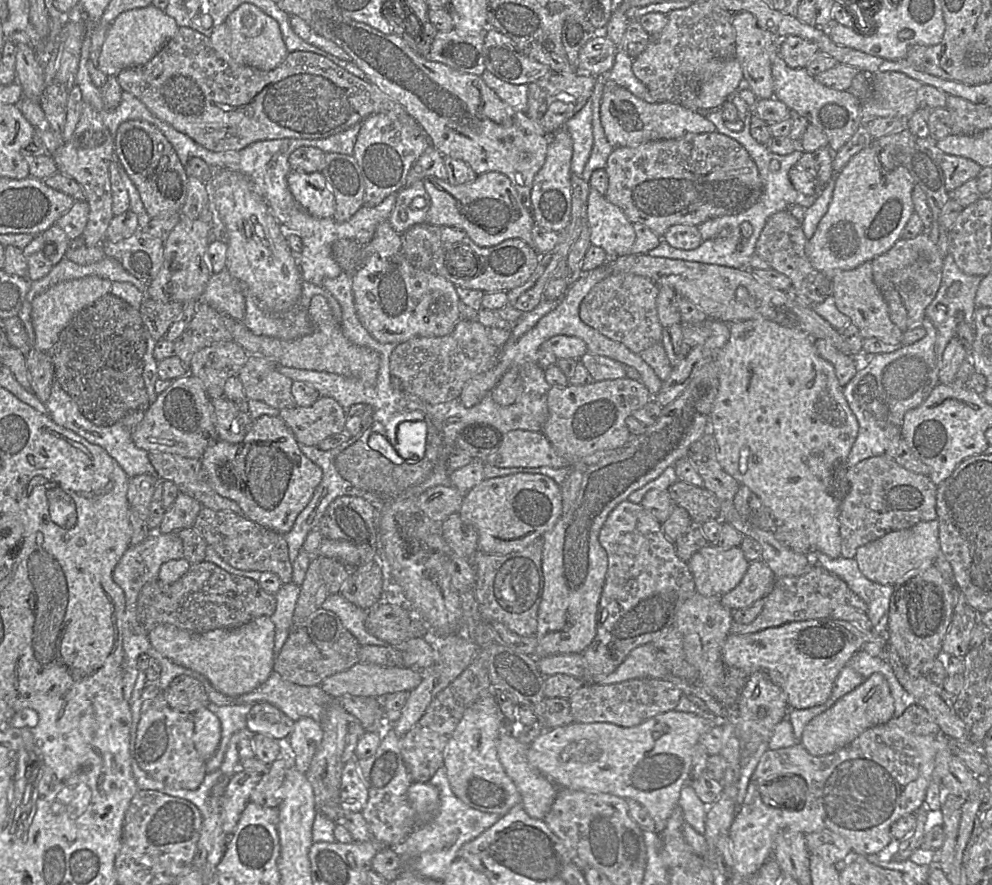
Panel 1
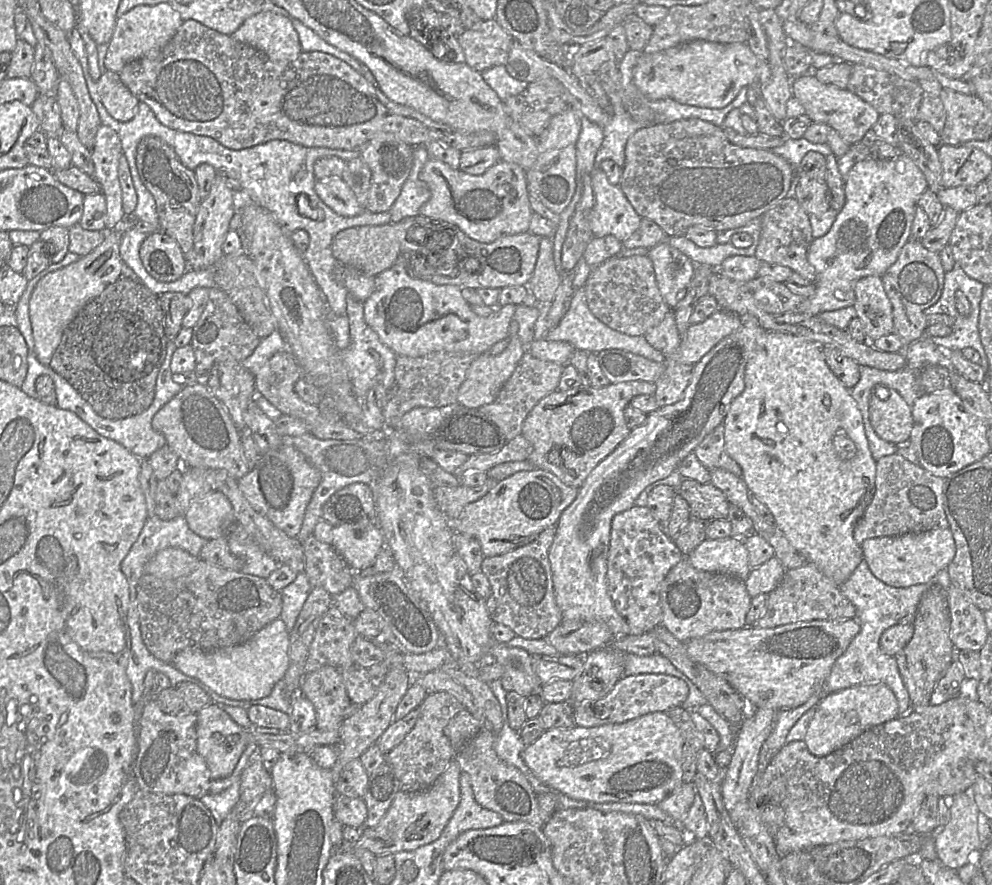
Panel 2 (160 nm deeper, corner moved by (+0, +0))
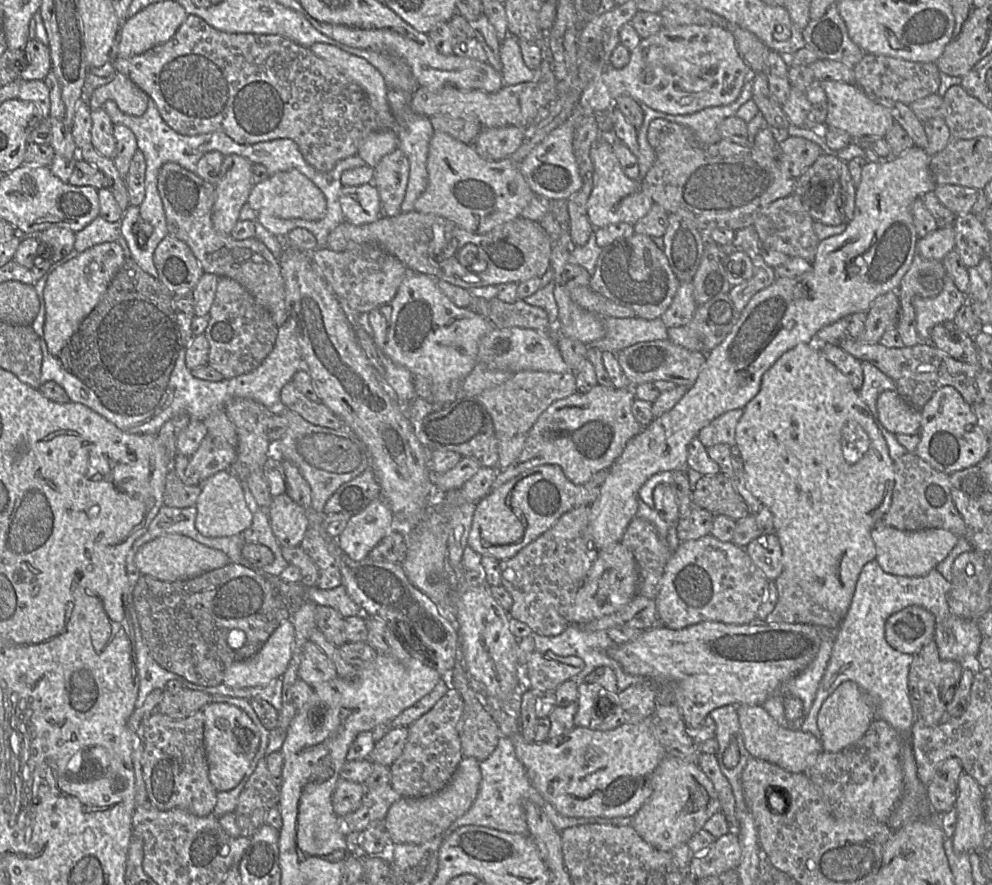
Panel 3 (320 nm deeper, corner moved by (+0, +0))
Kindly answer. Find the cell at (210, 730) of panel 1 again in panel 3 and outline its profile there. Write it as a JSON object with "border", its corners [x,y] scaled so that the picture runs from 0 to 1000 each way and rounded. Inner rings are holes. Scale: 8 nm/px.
{"border":[[[214,793],[204,802],[206,808],[206,844],[210,877],[219,895],[237,890],[247,876],[262,842],[262,828],[251,809],[242,800]]]}

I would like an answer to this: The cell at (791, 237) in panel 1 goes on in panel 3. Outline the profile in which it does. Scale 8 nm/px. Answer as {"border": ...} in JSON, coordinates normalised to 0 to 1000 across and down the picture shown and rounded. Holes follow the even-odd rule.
{"border":[[[801,219],[778,228],[763,246],[760,258],[768,279],[788,285],[795,290],[807,290],[820,297],[823,289],[825,271],[820,258],[821,249],[808,228],[808,223]]]}

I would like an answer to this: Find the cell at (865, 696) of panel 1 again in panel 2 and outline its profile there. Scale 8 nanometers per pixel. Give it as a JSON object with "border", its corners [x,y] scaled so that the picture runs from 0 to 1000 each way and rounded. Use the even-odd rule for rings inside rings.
{"border":[[[891,771],[872,772],[831,786],[823,799],[810,833],[816,849],[833,854],[856,840],[873,825],[906,809],[902,784]]]}

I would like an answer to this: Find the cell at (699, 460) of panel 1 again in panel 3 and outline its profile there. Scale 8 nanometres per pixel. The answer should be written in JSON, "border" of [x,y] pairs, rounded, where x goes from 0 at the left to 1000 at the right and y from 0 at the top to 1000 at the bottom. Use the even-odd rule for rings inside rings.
{"border":[[[741,462],[728,468],[709,484],[703,494],[712,506],[723,502],[732,502],[739,505],[742,503],[742,481],[749,466],[749,462]]]}

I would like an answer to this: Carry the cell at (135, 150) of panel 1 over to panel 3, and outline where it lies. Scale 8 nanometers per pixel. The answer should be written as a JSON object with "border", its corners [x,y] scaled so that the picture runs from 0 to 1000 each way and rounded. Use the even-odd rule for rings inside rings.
{"border":[[[166,184],[158,200],[170,264],[186,273],[206,308],[230,313],[243,321],[273,356],[282,369],[290,359],[287,346],[287,320],[280,293],[258,268],[237,271],[217,260],[213,249],[217,211],[181,186]]]}

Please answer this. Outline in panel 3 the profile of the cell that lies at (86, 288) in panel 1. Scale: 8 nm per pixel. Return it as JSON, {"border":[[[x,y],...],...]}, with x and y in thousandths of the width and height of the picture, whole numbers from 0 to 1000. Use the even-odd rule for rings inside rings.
{"border":[[[107,273],[86,282],[49,311],[43,331],[44,385],[51,401],[59,401],[84,362],[99,345],[125,295],[126,289],[120,275]]]}

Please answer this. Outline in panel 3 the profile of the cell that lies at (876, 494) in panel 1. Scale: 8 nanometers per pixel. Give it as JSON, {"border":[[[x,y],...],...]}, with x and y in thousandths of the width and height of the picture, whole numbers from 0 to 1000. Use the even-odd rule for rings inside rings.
{"border":[[[916,511],[901,520],[901,533],[898,572],[884,594],[908,600],[948,597],[966,607],[973,607],[974,592],[961,567],[958,538],[955,534],[942,530],[923,512]]]}

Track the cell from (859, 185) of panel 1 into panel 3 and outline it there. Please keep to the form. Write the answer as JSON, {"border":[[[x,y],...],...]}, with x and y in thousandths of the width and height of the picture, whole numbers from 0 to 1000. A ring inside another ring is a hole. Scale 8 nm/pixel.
{"border":[[[920,164],[904,177],[886,183],[874,182],[869,191],[868,206],[863,211],[861,243],[852,261],[826,272],[817,306],[798,314],[783,314],[776,324],[762,331],[733,381],[713,399],[703,429],[690,449],[675,464],[659,472],[632,501],[627,513],[613,530],[604,560],[594,571],[596,615],[601,623],[625,612],[633,592],[641,583],[646,549],[662,534],[691,530],[697,498],[728,468],[750,462],[764,445],[770,421],[791,398],[808,388],[826,391],[822,381],[830,369],[863,353],[874,353],[885,334],[905,328],[924,286],[926,268],[920,250],[919,231],[945,210],[938,193],[938,179],[932,168]]]}

